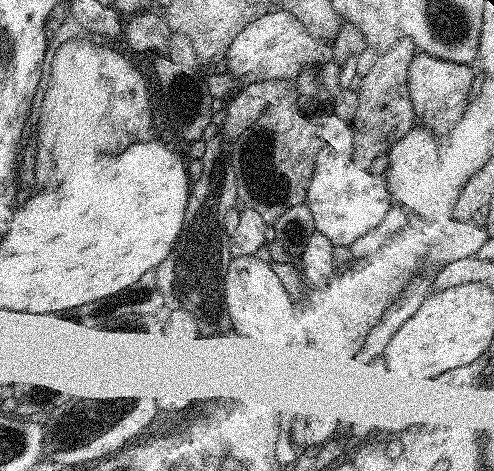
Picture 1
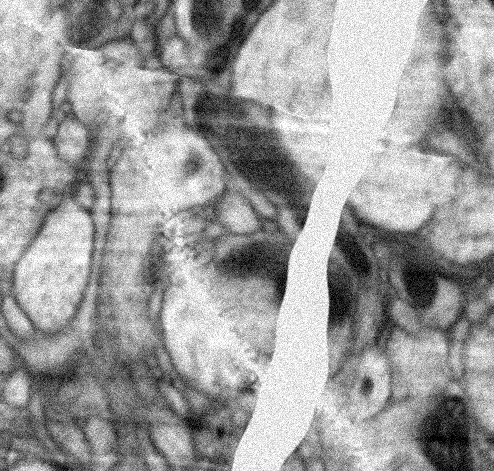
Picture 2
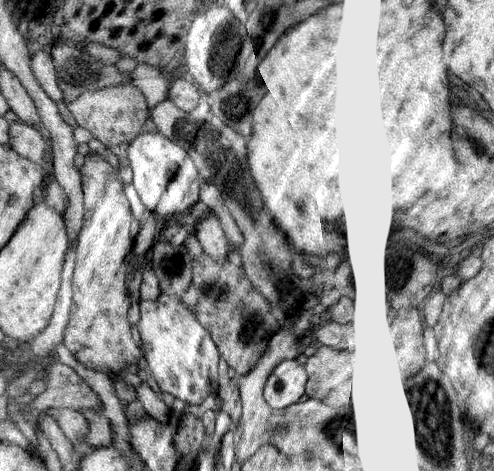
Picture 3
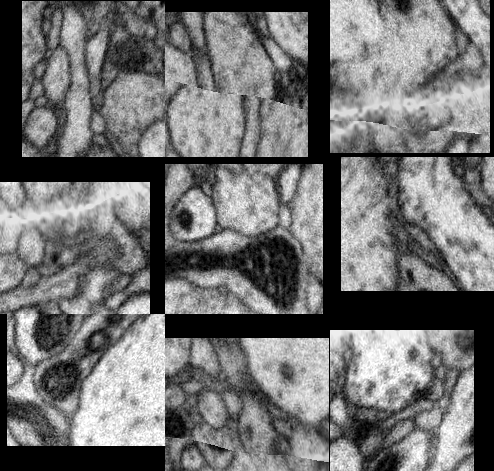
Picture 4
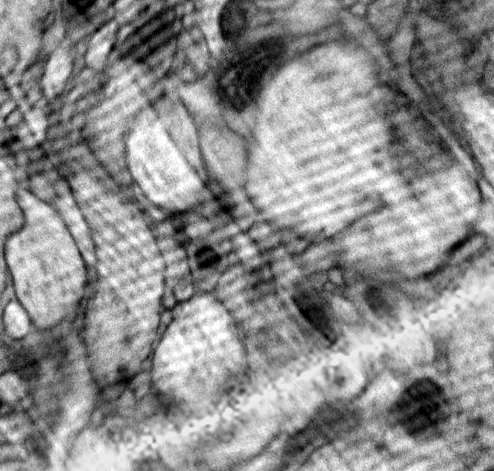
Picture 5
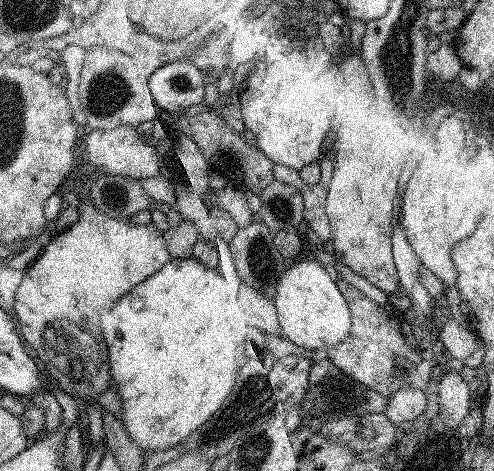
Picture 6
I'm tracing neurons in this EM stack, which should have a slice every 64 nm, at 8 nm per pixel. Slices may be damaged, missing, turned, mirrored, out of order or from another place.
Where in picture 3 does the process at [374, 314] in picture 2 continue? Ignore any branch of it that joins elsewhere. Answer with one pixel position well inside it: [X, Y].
[423, 422]

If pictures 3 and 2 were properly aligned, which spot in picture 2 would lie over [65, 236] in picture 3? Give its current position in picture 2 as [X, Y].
[92, 226]

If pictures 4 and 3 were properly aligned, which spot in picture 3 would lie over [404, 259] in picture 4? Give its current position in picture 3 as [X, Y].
[448, 105]

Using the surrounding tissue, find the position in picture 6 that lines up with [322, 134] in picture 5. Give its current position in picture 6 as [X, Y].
[169, 366]

